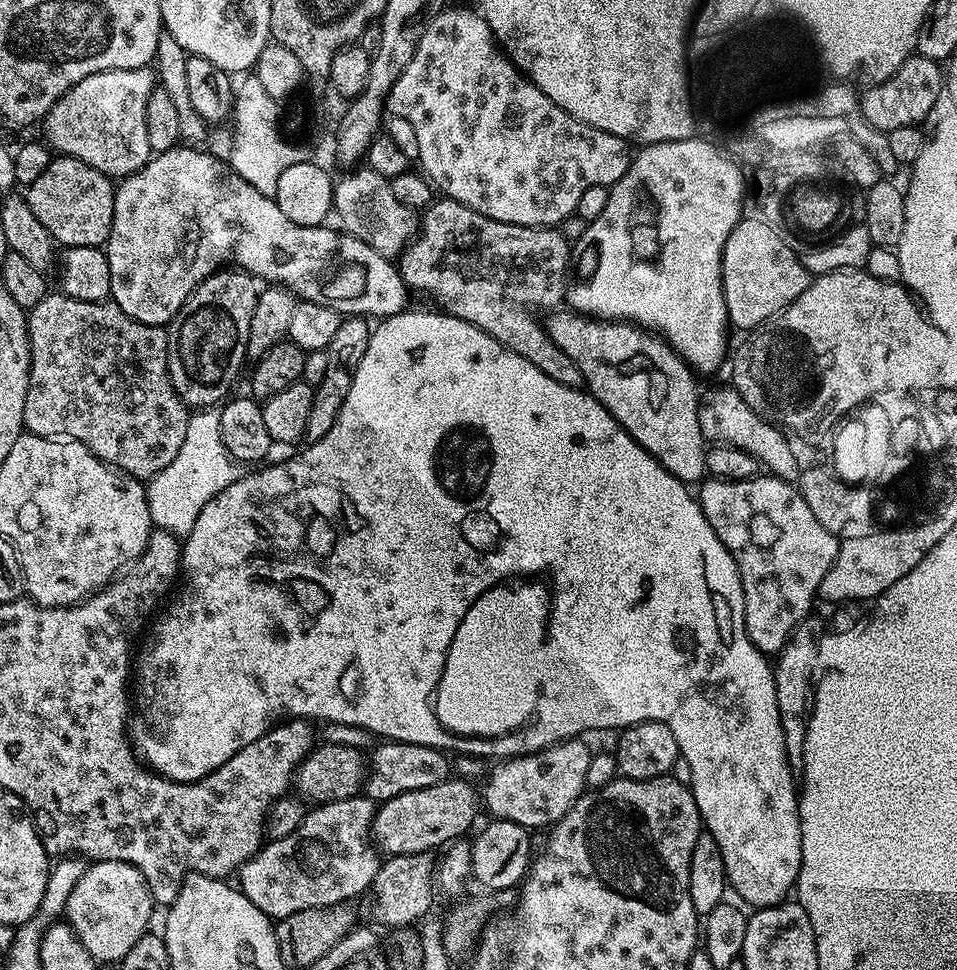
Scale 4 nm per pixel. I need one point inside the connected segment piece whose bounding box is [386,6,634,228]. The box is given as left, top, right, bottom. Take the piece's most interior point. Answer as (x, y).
(487, 136)

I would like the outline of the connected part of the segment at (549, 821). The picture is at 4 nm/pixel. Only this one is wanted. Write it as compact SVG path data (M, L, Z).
M573 738L552 744L549 748L539 748L536 752L528 752L525 756L513 756L499 761L500 764L488 776L488 781L482 788L482 804L492 811L491 815L497 820L509 820L521 824L523 828L535 830L545 824L551 826L561 820L570 810L570 806L580 797L586 788L586 774L592 758L590 750L583 744L583 739Z

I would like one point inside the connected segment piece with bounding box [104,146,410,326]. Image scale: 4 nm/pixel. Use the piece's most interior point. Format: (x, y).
(177, 219)

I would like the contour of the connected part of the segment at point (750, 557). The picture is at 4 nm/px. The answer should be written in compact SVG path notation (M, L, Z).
M757 474L746 480L708 478L699 485L698 499L706 522L710 522L714 534L718 534L736 563L744 595L742 615L752 616L752 620L794 620L801 624L811 613L808 611L812 599L817 599L820 583L834 562L836 550L833 533L827 532L822 522L814 518L799 487L784 480L787 479L776 474Z

